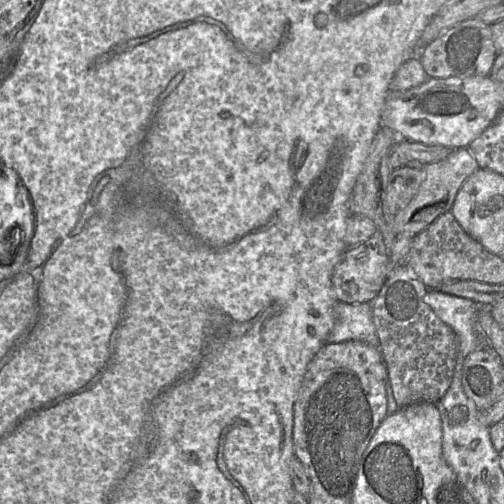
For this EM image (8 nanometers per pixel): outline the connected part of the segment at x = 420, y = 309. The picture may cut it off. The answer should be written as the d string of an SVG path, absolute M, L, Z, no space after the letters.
M407 263L393 268L372 301L373 321L386 362L388 380L400 407L419 402L437 403L447 392L454 375L458 339L425 302L429 289Z

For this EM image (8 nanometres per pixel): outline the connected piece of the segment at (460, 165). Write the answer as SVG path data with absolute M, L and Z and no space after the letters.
M468 146L468 148L454 149L446 159L426 164L420 169L424 172L424 180L418 193L405 209L394 216L394 228L397 234L414 237L439 216L449 212L459 189L479 169L479 165Z

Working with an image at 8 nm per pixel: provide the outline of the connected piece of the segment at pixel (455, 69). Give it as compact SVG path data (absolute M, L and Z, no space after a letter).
M478 16L462 21L427 45L417 56L429 78L489 76L498 53L494 47L491 25L485 24Z

